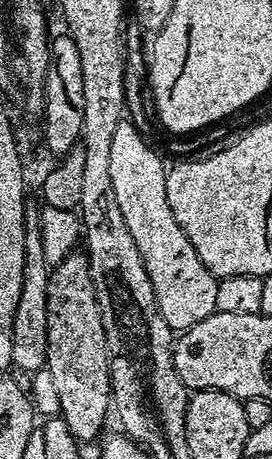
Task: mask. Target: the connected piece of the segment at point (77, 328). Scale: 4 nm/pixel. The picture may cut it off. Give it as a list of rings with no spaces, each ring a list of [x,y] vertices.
[[[73,251],[62,259],[62,263],[51,266],[46,283],[46,327],[46,367],[50,375],[54,375],[54,391],[58,391],[60,404],[59,416],[64,418],[70,435],[77,441],[95,442],[101,436],[104,419],[110,415],[112,375],[108,371],[108,340],[102,327],[102,311],[98,311],[87,252]]]

